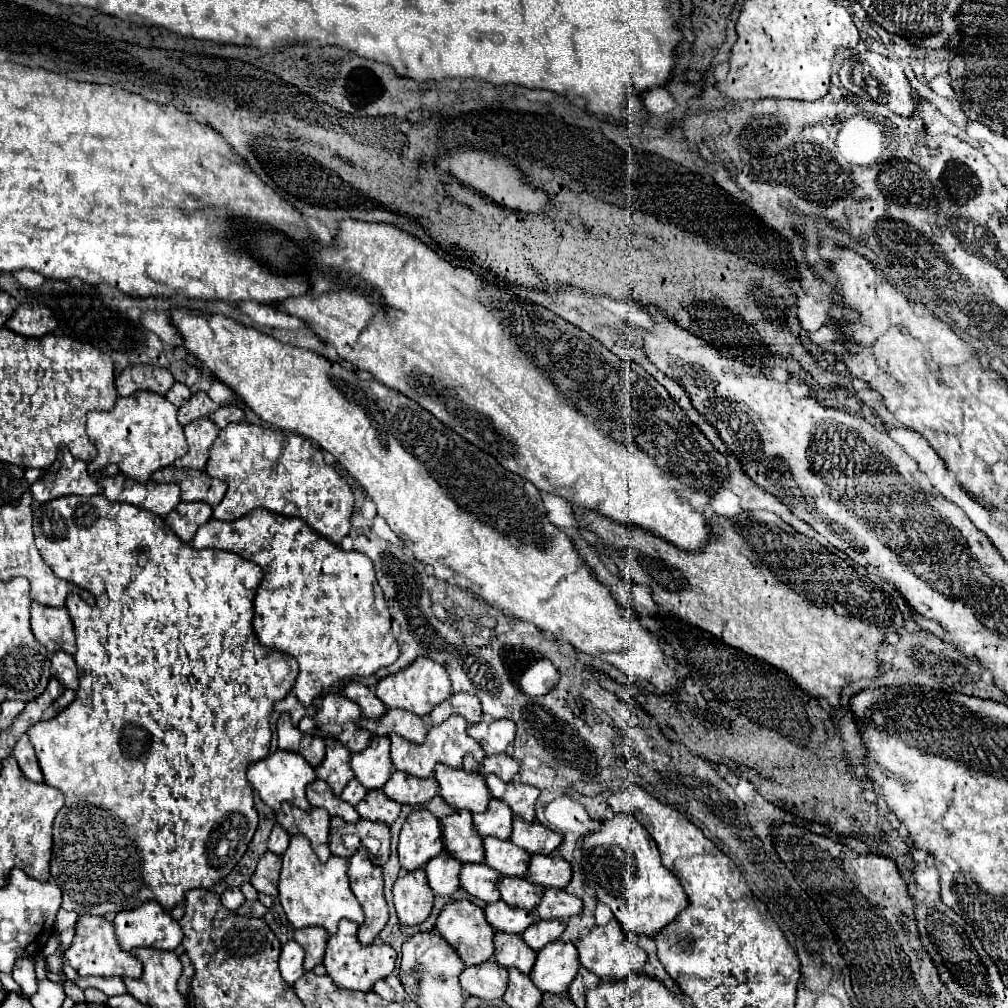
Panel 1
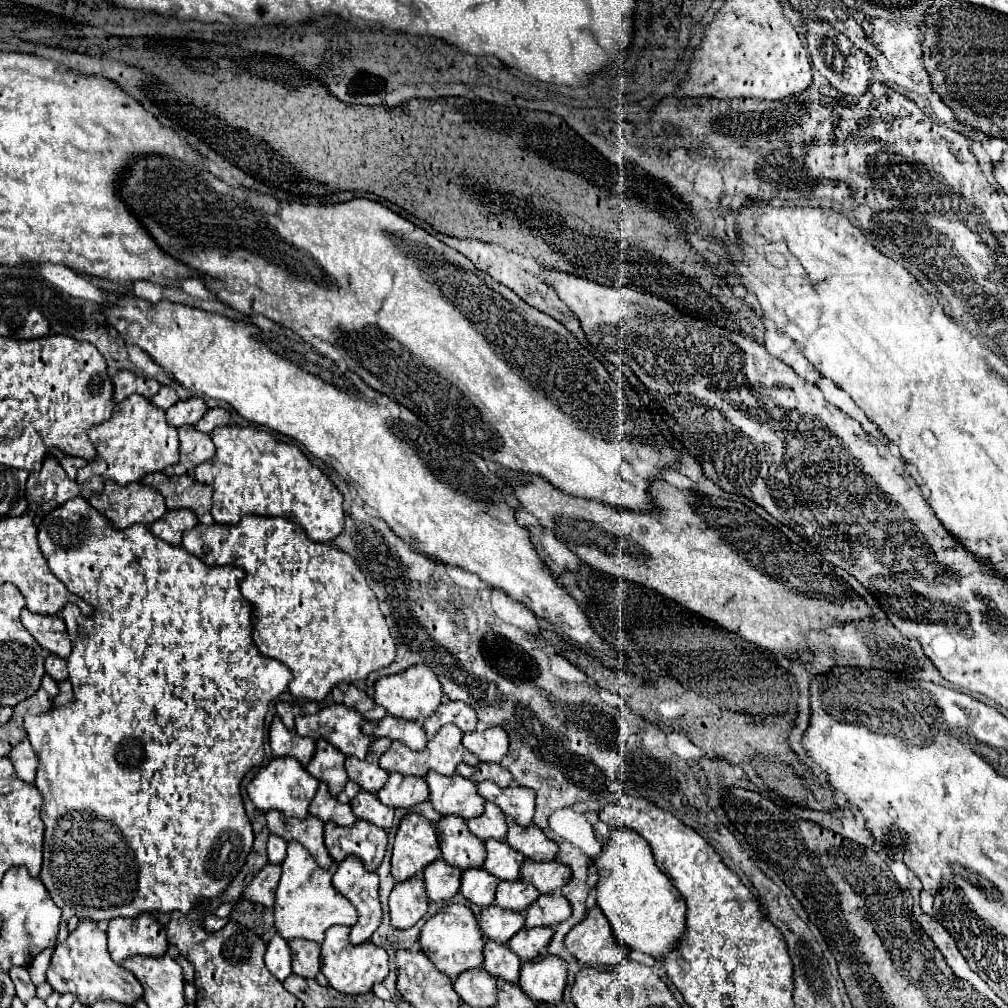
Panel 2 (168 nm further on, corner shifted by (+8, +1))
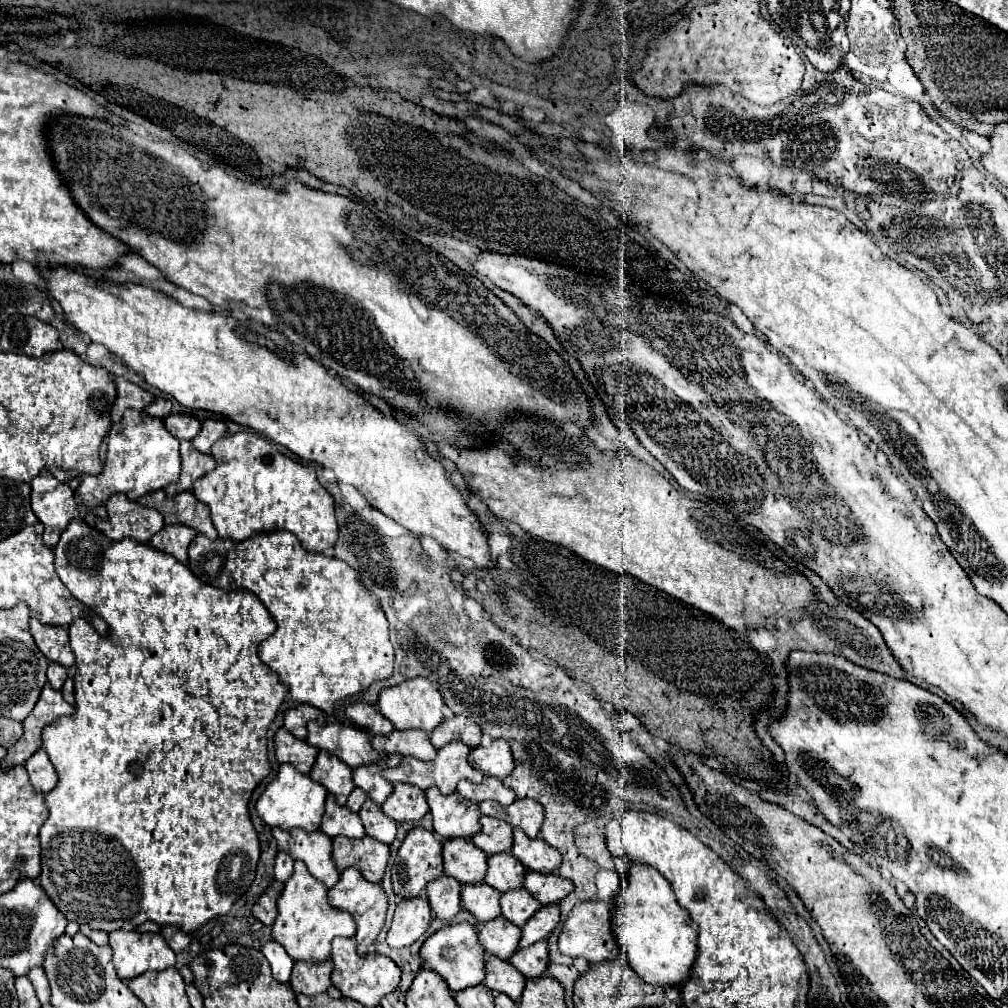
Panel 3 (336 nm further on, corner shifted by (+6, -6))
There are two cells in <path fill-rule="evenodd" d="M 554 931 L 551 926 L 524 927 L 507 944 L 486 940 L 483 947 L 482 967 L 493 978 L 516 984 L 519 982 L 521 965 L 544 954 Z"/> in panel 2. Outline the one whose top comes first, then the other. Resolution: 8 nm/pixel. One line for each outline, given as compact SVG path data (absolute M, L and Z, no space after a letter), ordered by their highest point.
M551 926L522 928L511 938L507 945L520 958L521 962L529 962L538 955L544 954L554 935Z
M486 940L483 947L483 965L493 978L503 979L511 984L519 982L520 958L510 950L507 944L495 940Z

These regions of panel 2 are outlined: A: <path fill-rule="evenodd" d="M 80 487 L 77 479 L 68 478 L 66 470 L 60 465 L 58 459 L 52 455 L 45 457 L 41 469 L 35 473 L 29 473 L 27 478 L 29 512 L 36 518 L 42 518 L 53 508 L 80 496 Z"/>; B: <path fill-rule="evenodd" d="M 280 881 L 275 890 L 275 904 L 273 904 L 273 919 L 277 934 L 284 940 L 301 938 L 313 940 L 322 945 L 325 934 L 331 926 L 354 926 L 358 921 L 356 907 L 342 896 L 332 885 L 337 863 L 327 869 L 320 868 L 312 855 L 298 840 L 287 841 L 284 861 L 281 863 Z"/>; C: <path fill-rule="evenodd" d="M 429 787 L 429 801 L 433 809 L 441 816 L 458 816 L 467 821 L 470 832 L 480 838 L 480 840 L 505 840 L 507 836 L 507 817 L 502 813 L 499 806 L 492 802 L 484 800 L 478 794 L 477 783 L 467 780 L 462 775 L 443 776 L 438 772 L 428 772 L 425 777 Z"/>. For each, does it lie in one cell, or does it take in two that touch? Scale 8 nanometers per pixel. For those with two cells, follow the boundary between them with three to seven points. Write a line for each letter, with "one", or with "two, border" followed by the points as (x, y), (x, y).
A: one
B: one
C: two, border (487, 801), (484, 804), (482, 813), (471, 817), (467, 821)

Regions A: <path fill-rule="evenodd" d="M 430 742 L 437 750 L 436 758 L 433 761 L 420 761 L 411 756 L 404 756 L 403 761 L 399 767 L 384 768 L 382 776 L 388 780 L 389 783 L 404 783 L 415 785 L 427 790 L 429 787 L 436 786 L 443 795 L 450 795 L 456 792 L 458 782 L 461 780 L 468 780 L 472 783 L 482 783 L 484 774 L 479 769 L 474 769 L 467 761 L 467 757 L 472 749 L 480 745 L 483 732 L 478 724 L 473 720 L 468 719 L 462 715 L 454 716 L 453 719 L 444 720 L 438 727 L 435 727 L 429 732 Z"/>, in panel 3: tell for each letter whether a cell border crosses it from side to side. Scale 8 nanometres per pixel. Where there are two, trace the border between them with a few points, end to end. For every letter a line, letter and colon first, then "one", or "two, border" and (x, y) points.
A: two, border (471, 749), (463, 742), (451, 740), (437, 750)

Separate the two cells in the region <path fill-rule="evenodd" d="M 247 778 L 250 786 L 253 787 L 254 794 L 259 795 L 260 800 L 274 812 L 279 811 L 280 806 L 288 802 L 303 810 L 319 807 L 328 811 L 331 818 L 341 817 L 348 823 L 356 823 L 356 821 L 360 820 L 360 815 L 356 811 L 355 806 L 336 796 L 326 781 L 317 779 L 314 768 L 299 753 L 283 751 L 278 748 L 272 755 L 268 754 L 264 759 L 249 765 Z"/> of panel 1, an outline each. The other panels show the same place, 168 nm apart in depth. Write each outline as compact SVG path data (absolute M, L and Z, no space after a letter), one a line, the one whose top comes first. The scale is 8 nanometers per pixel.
M280 748L274 753L268 754L264 759L256 761L248 766L247 778L254 794L259 795L260 800L270 809L277 812L285 802L292 803L299 809L309 810L310 802L307 799L307 787L317 780L316 772L304 756L292 751L283 751Z
M317 779L308 785L307 799L311 807L319 807L328 811L331 818L341 817L348 823L356 823L360 820L360 815L355 806L336 796L330 785L324 780Z

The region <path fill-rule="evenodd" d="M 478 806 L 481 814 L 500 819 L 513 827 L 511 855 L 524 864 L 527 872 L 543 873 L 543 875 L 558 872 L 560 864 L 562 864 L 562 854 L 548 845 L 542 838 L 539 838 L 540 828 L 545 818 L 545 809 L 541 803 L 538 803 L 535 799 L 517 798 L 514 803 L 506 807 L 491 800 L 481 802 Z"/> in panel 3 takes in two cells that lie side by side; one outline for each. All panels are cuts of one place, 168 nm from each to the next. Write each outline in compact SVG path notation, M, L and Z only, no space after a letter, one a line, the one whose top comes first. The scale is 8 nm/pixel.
M517 798L514 803L506 807L503 807L500 803L486 800L485 802L478 804L478 806L481 814L500 819L513 828L518 827L522 829L530 839L539 838L540 828L542 827L545 818L545 809L544 806L541 805L541 803L538 803L538 801L535 801L535 799Z
M516 827L513 828L513 847L511 855L523 863L527 872L557 873L562 864L562 854L548 845L542 838L530 839Z

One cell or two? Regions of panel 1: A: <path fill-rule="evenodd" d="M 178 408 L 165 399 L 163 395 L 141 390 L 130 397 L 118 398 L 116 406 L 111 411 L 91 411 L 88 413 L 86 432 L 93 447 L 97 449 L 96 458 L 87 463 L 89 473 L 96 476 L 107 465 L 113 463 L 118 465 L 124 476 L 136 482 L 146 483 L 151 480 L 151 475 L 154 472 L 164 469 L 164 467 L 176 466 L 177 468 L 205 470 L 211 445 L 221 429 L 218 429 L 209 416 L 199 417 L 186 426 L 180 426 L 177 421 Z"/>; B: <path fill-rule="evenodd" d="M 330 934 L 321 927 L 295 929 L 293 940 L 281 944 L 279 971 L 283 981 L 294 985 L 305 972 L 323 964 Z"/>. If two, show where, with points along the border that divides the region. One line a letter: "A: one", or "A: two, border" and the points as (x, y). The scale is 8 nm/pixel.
A: two, border (183, 426), (183, 435), (188, 447), (187, 451), (173, 465)
B: two, border (293, 940), (304, 951), (302, 965), (305, 971)

